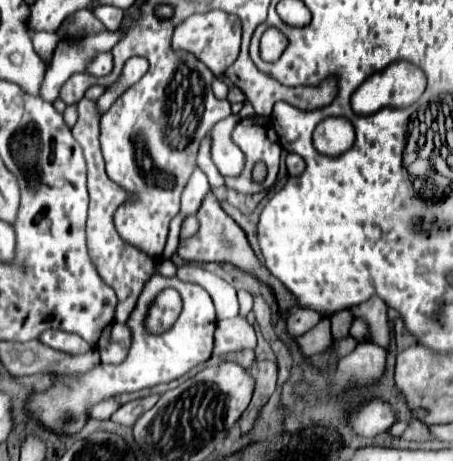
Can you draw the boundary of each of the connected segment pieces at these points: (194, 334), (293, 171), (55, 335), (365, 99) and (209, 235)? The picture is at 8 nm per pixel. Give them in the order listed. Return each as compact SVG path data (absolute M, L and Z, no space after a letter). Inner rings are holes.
M159 274L151 276L151 280L145 284L145 288L137 300L135 310L131 312L131 316L127 320L127 326L131 328L131 334L133 334L131 348L127 354L127 366L121 364L121 378L127 378L127 392L139 392L145 388L153 388L157 384L167 384L171 380L177 380L179 376L187 374L191 368L195 368L211 358L213 332L215 332L215 308L213 308L209 294L195 284L187 284L177 278L165 278ZM163 288L179 290L179 294L183 298L183 312L171 330L167 330L161 336L151 336L143 328L143 320L145 320L147 308Z
M295 153L287 154L287 158L285 158L285 166L287 166L289 176L299 176L299 174L305 170L304 160Z
M47 330L39 336L39 340L59 352L69 352L69 354L81 354L89 348L83 338L71 332L63 332L63 330Z
M395 62L389 64L387 70L373 74L369 80L365 80L353 94L351 94L351 106L357 114L373 114L381 110L383 106L393 108L405 108L415 104L421 94L425 92L425 74L421 68L409 64L409 62Z
M209 192L203 198L203 202L201 202L201 206L199 206L195 216L199 220L199 232L193 238L181 242L179 248L177 248L177 254L185 262L227 262L227 264L233 264L235 268L243 270L243 272L249 272L251 276L255 276L259 282L267 284L273 290L273 294L275 294L275 298L279 302L281 314L287 316L289 310L295 308L295 296L291 296L291 292L287 292L287 288L277 278L273 278L271 272L267 272L267 268L255 256L245 232L239 228L239 224L231 216L225 214L225 210L219 206L219 200L213 196L213 192Z

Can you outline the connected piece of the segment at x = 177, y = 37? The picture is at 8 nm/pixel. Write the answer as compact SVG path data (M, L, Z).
M211 10L205 14L191 14L187 20L179 22L175 26L171 46L175 50L185 50L197 56L215 76L221 76L239 56L239 44L241 44L241 20L235 14L227 14L223 10Z

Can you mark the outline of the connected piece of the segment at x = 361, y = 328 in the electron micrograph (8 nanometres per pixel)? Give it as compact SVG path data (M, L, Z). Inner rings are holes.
M355 318L353 320L353 324L351 324L351 332L349 332L357 342L359 340L369 340L371 336L369 336L369 328L367 328L367 324L363 324L363 320L359 320L359 318Z

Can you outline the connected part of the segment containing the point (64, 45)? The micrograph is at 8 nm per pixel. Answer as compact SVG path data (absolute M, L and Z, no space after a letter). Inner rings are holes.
M103 32L85 36L81 40L67 40L59 42L53 54L53 62L47 68L47 76L43 80L43 88L39 90L39 96L47 102L53 102L59 98L59 88L65 84L65 80L75 72L85 72L87 64L99 54L111 50L115 40L119 40L123 32Z

